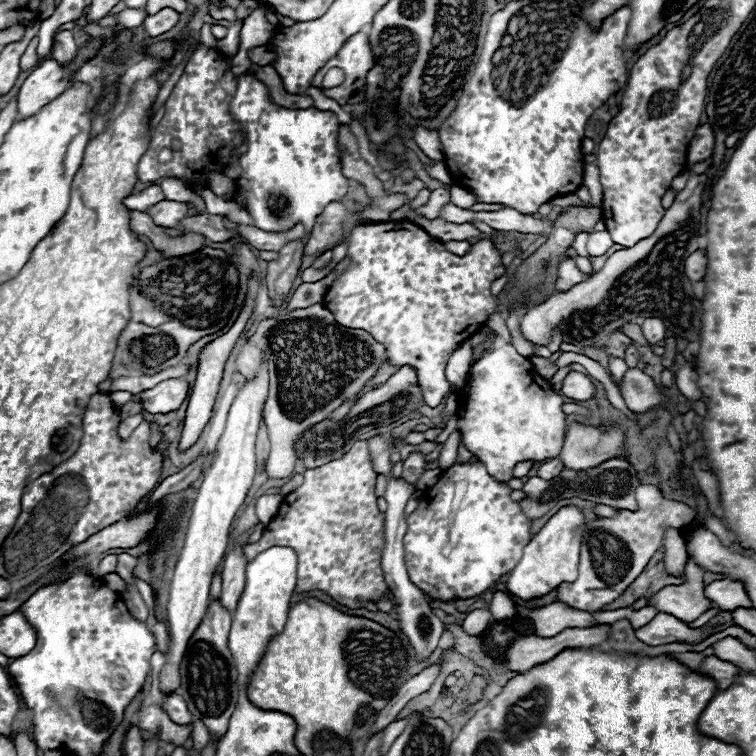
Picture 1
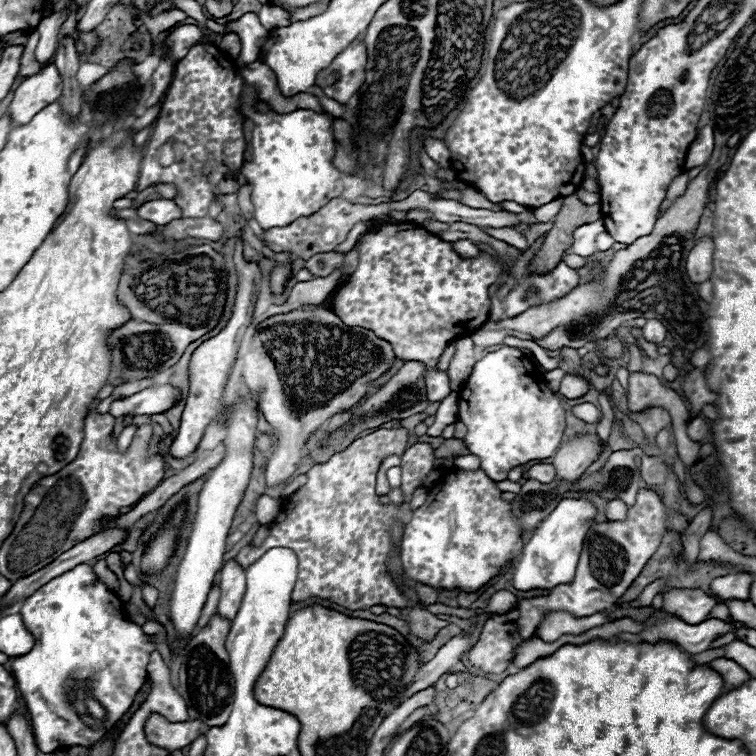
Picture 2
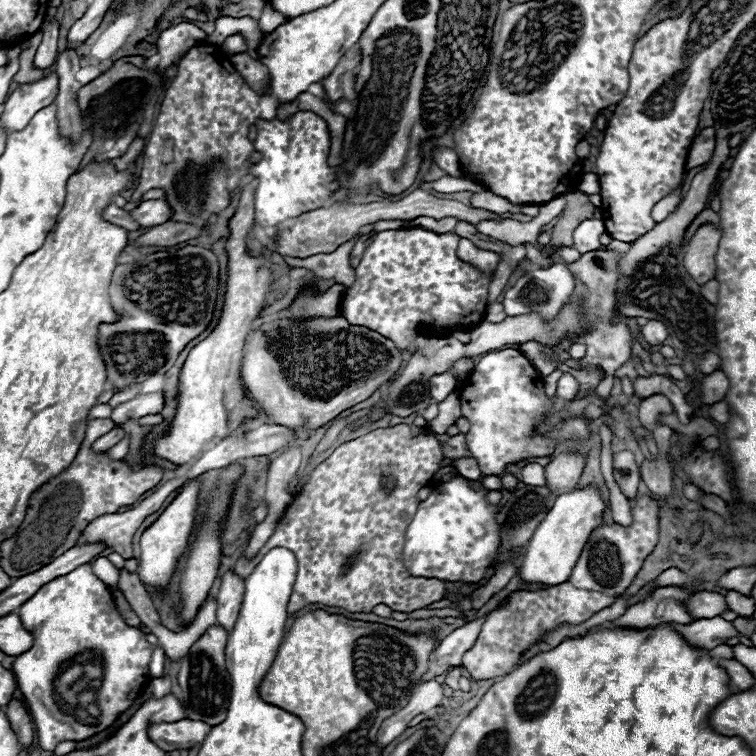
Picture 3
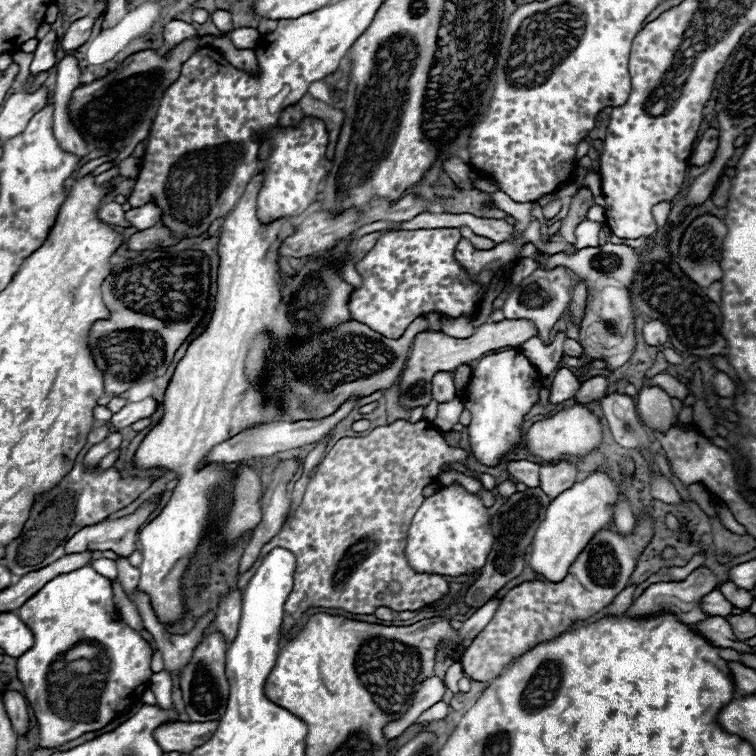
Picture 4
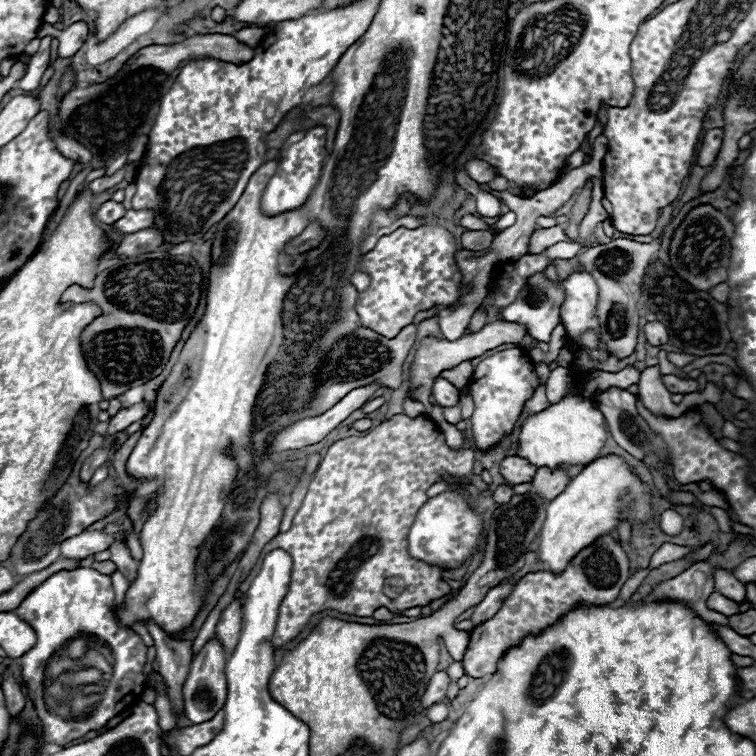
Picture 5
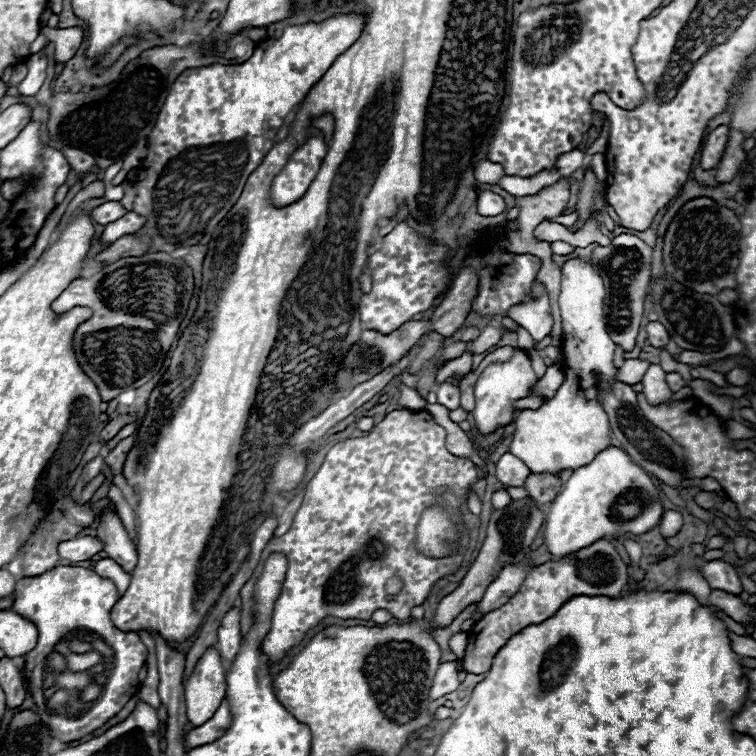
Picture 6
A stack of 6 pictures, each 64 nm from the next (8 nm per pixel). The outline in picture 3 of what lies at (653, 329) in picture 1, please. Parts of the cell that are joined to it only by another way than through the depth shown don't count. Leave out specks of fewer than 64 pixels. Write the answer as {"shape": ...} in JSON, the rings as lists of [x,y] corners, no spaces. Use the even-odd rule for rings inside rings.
{"shape":[[[648,320],[646,326],[642,326],[642,336],[648,344],[662,344],[668,336],[668,330],[664,324],[660,324],[658,320]]]}

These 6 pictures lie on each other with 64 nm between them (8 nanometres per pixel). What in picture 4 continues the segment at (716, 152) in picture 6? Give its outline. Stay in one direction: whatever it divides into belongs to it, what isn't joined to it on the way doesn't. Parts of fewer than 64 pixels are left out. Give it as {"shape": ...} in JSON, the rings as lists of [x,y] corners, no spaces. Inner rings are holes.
{"shape":[[[708,128],[694,144],[692,156],[690,156],[690,166],[704,166],[712,160],[712,156],[716,154],[718,148],[718,130],[716,128]]]}

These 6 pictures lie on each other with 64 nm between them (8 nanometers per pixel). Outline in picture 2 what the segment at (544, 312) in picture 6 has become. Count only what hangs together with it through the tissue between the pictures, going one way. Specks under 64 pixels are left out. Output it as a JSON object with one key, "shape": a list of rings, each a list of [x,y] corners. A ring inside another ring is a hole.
{"shape":[[[560,262],[546,276],[524,276],[516,290],[512,290],[506,298],[506,318],[514,318],[536,304],[546,304],[548,300],[556,300],[556,296],[566,296],[576,284],[580,276],[566,262]]]}

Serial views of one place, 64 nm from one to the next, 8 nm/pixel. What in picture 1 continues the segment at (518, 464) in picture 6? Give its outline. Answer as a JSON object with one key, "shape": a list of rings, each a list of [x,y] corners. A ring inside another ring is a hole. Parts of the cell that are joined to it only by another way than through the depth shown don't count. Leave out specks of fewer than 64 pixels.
{"shape":[[[554,458],[554,460],[550,460],[550,462],[544,462],[544,464],[538,468],[538,476],[544,478],[544,480],[550,480],[552,476],[558,476],[558,474],[562,472],[562,468],[564,468],[562,460],[560,460],[560,458]]]}

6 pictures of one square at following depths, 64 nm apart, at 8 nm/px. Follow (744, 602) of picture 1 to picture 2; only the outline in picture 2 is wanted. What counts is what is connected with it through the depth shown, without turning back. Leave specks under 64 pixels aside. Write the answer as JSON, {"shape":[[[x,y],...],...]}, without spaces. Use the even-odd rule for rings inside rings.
{"shape":[[[728,574],[722,578],[712,580],[710,590],[712,596],[716,596],[720,602],[730,602],[730,600],[748,600],[750,596],[750,584],[752,584],[752,576],[744,576],[744,574]]]}

